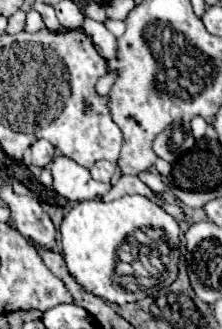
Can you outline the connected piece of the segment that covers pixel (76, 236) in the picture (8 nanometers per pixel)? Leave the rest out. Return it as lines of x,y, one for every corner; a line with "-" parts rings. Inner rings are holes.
126,195
114,201
80,201
76,203
62,219
60,223
60,235
62,235
62,255
66,261
68,273
92,295
124,305
128,303
128,291
114,283
114,267
116,267
116,249
124,243
124,239
134,233
140,227
158,227
164,229
168,237
168,245
171,247
169,264
162,275
160,286
171,285
178,276
178,264
180,262
179,235
180,227
172,215
168,215
164,209
154,205
142,195

